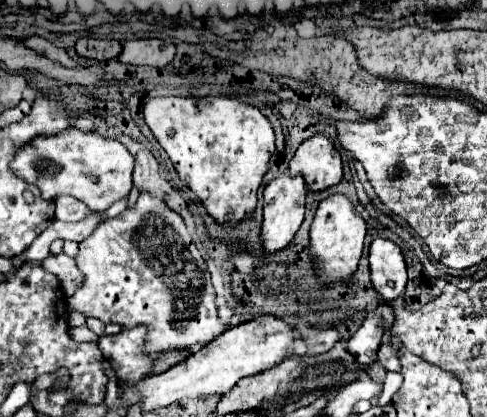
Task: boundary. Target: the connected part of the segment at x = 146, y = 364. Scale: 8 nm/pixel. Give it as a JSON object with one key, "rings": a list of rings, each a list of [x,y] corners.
{"rings":[[[145,327],[121,331],[113,337],[101,337],[99,349],[111,361],[117,371],[117,379],[121,383],[137,383],[137,379],[149,377],[147,371],[153,367],[157,359],[151,359],[143,353],[145,343]]]}

